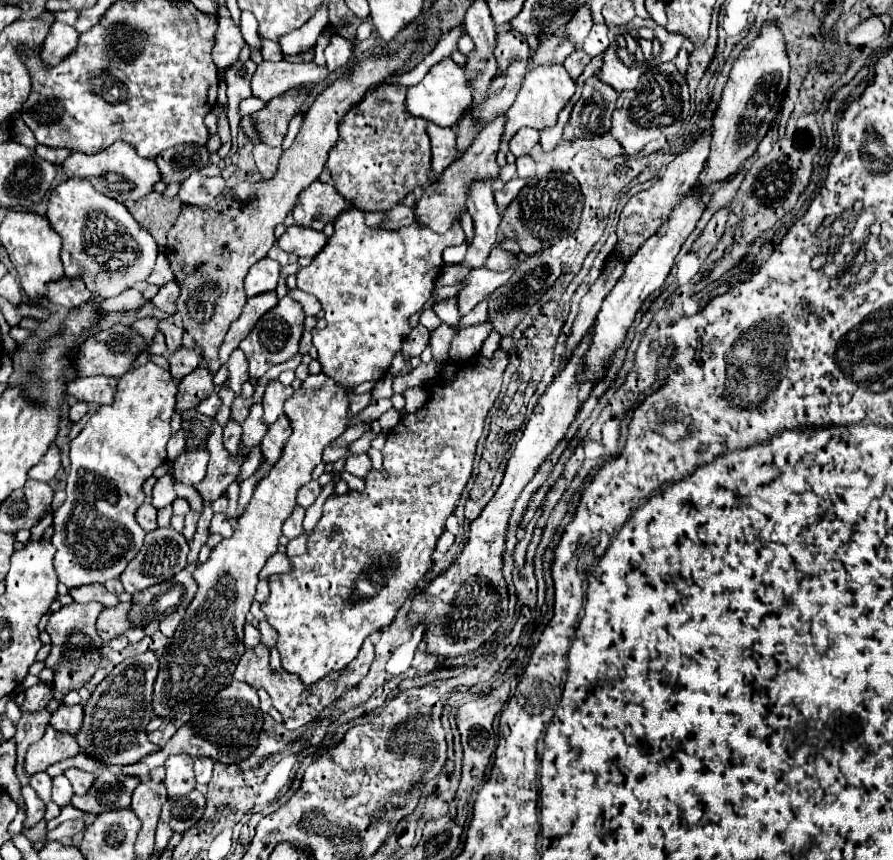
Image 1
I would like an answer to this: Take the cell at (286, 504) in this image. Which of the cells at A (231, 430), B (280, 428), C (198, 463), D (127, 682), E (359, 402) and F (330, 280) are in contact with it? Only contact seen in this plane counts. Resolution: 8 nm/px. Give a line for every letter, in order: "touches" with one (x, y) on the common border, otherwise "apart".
A: apart
B: touches (287, 439)
C: apart
D: touches (152, 688)
E: touches (348, 405)
F: touches (335, 381)

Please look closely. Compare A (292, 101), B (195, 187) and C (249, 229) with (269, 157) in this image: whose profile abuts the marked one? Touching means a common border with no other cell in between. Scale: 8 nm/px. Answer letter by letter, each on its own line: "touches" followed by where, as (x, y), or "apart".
A: touches (269, 144)
B: apart
C: touches (275, 171)

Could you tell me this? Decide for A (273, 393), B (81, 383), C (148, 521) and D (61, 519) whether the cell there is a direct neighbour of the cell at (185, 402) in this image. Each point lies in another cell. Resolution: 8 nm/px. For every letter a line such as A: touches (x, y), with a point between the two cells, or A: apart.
A: apart
B: apart
C: apart
D: touches (175, 396)

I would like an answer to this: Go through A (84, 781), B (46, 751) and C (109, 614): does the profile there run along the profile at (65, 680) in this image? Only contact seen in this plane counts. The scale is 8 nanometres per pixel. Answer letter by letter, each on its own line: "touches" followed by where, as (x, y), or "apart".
A: apart
B: apart
C: touches (96, 628)

